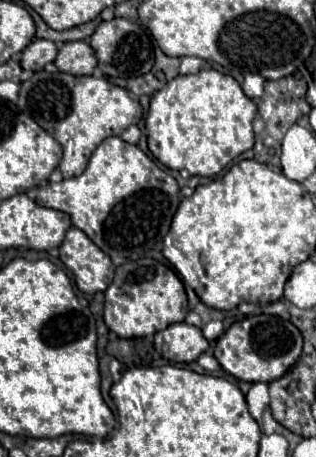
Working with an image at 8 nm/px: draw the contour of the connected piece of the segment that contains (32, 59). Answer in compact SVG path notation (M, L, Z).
M34 39L24 51L22 51L22 59L20 65L22 69L30 69L30 71L40 71L44 69L46 63L52 63L56 59L56 45L48 39Z

